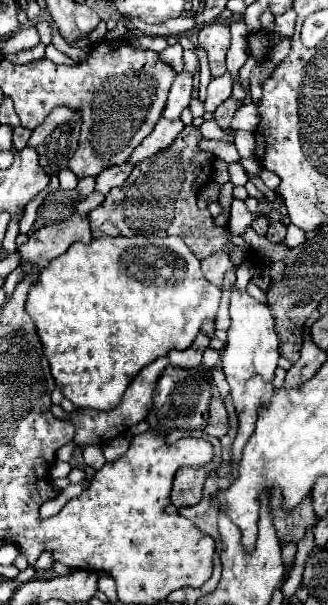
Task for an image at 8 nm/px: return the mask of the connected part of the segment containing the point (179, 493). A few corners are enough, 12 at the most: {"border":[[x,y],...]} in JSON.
{"border":[[204,434],[214,446],[214,460],[202,468],[180,468],[174,478],[172,504],[196,506],[208,472],[221,463],[220,440]]}

